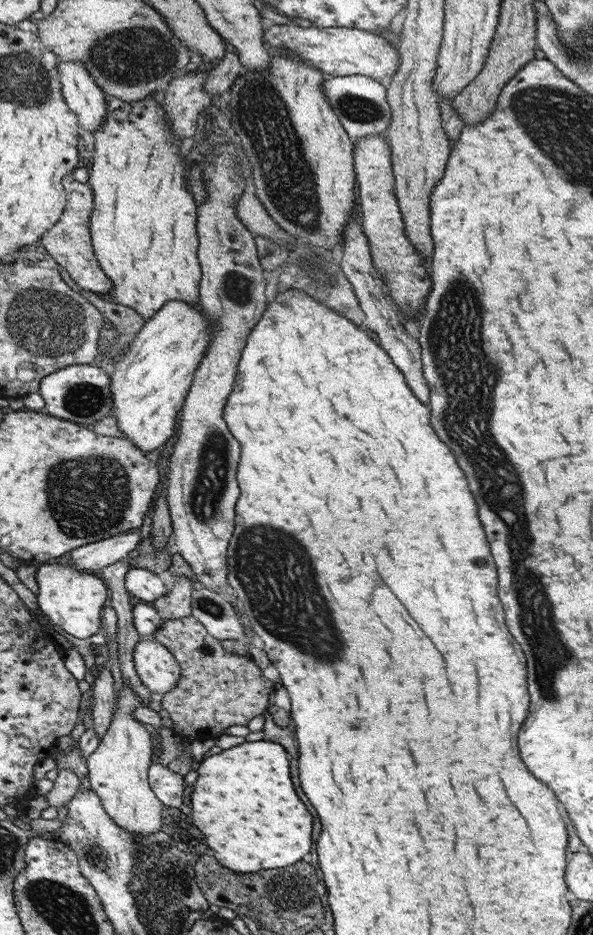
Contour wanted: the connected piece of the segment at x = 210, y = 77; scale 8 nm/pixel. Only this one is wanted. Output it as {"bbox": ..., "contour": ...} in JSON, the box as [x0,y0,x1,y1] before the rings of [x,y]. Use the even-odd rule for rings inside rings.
{"bbox":[204,42,243,96],"contour":[[[225,42],[226,53],[224,58],[207,72],[206,83],[204,83],[204,92],[208,96],[228,95],[234,80],[240,76],[243,71],[242,62],[236,56],[236,52],[232,46]]]}

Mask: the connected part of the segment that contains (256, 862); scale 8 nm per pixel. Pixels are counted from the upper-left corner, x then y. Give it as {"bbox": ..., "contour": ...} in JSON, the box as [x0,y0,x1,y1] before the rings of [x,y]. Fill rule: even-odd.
{"bbox":[190,739,312,874],"contour":[[[264,739],[248,742],[205,756],[199,764],[198,778],[190,794],[190,816],[194,826],[206,838],[210,853],[224,868],[240,874],[284,868],[304,858],[312,848],[312,816],[300,802],[296,788],[290,780],[288,754],[282,744],[264,742]]]}

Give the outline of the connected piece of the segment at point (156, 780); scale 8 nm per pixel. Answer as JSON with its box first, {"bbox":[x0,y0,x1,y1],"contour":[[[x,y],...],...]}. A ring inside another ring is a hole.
{"bbox":[147,761,188,808],"contour":[[[154,761],[148,769],[147,779],[154,794],[164,807],[181,808],[184,804],[184,790],[188,787],[184,776],[164,767],[164,764]]]}

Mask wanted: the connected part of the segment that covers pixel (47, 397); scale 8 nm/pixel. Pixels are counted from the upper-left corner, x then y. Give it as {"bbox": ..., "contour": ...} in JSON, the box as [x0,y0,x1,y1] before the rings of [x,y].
{"bbox":[39,364,112,427],"contour":[[[70,364],[44,376],[39,384],[39,393],[44,398],[44,412],[83,427],[91,427],[112,412],[110,371],[95,364]]]}

